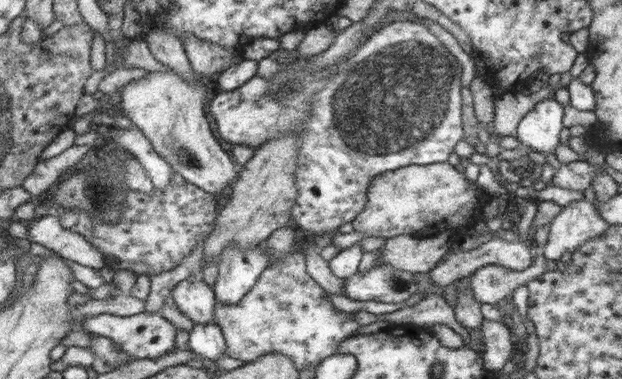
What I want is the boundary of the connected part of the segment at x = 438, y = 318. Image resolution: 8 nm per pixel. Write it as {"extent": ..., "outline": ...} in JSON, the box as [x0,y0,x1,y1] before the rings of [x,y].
{"extent":[377,293,486,351],"outline":[[[440,293],[419,295],[413,302],[400,310],[377,315],[377,320],[389,321],[393,326],[411,324],[423,327],[444,324],[464,338],[465,346],[478,348],[478,351],[486,350],[483,338],[477,341],[471,340],[469,331],[456,320],[455,309],[446,302]]]}

